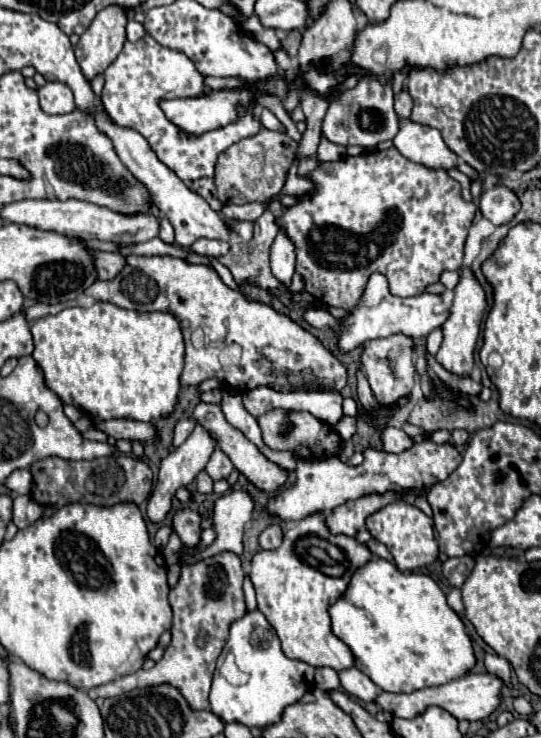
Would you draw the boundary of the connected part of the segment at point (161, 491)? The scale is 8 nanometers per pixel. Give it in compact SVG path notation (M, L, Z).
M196 426L194 432L188 436L188 440L180 448L176 448L170 456L166 456L162 460L156 486L154 486L154 490L148 498L148 506L146 506L146 516L148 516L150 522L160 524L166 518L166 514L172 508L172 498L174 498L176 490L182 488L182 486L188 486L196 478L196 474L206 466L206 462L208 462L210 454L214 452L214 448L216 448L216 442L212 440L212 436L202 426Z

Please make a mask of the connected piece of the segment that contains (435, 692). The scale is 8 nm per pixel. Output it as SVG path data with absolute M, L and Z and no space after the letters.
M466 674L462 678L456 678L452 682L446 682L442 686L422 688L412 694L394 694L394 692L380 692L380 696L374 700L382 710L388 710L390 714L418 714L424 712L424 708L440 706L450 714L462 714L462 720L484 720L500 706L500 688L502 680L492 674Z

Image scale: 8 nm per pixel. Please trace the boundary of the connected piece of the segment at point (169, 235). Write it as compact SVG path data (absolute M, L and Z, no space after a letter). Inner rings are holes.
M163 217L160 219L159 237L166 243L171 244L175 242L174 229L170 221Z

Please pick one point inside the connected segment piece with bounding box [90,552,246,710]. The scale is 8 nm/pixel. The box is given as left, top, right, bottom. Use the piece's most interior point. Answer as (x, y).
(208, 597)

